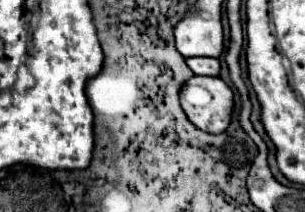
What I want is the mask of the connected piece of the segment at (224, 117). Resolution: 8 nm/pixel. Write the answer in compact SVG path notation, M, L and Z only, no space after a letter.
M193 76L181 88L181 106L199 130L221 134L231 124L235 94L221 78Z

